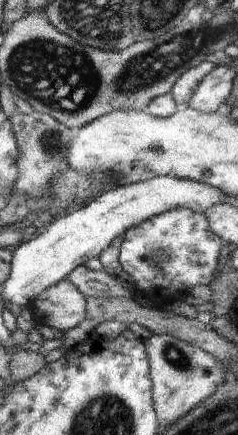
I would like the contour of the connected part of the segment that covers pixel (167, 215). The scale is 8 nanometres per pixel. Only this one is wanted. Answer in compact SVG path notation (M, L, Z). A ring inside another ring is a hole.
M176 208L132 226L123 234L120 246L119 260L122 269L134 279L136 290L148 291L152 285L158 292L179 293L181 296L194 286L210 286L215 277L215 271L220 260L222 238L211 229L204 213L198 213L188 208Z

